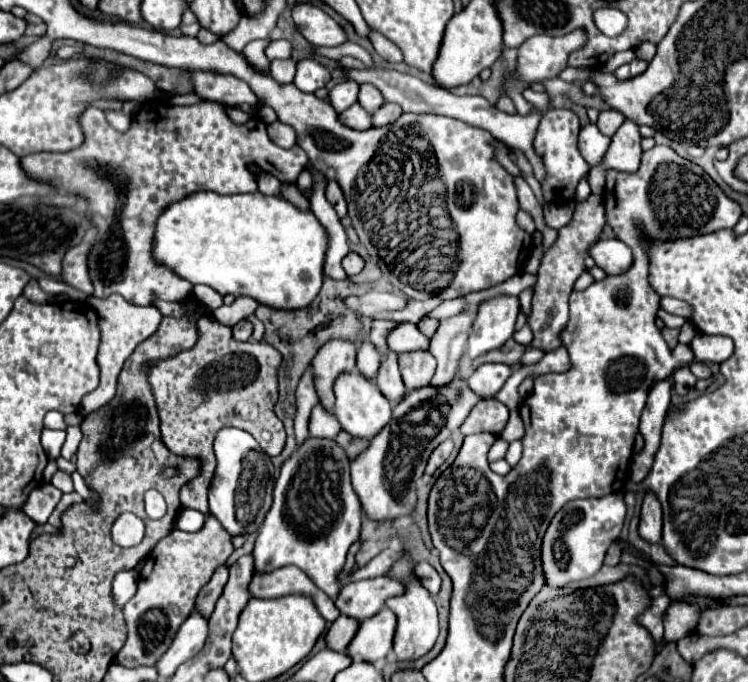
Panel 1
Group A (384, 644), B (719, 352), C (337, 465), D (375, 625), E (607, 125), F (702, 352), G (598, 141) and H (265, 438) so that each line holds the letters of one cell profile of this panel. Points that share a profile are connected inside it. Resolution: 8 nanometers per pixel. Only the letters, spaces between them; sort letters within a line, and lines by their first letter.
A D
B F
C
E
G
H

